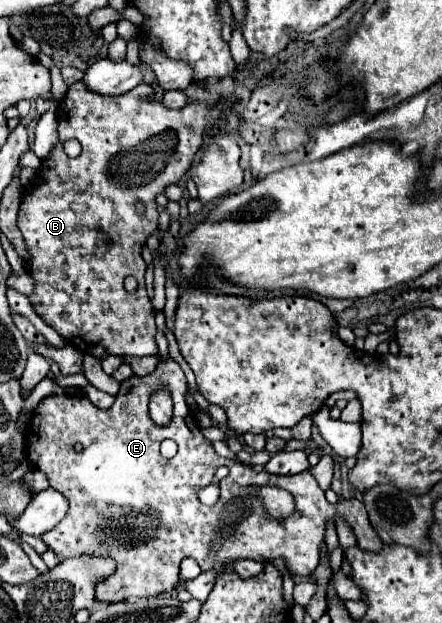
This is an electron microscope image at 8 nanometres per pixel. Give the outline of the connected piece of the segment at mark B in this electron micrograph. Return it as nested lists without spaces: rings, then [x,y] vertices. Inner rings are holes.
[[[83,82],[71,84],[67,96],[57,106],[59,142],[53,146],[49,156],[41,160],[33,182],[29,182],[23,190],[19,206],[17,226],[27,244],[27,270],[35,284],[33,292],[29,294],[33,310],[81,354],[91,354],[95,358],[105,358],[109,354],[157,354],[157,326],[151,300],[145,292],[143,276],[147,264],[141,258],[141,246],[153,232],[157,232],[159,212],[155,196],[161,194],[169,184],[177,184],[181,180],[181,176],[193,164],[203,136],[221,114],[217,108],[209,108],[203,102],[191,102],[181,110],[169,110],[161,102],[149,102],[151,94],[153,88],[147,84],[139,84],[121,96],[93,94],[85,90]],[[69,138],[77,138],[81,142],[81,156],[69,158],[63,152],[63,142]],[[137,202],[143,202],[145,206],[143,216],[135,208]],[[127,276],[135,276],[139,282],[135,294],[129,294],[123,288],[123,280]]]

